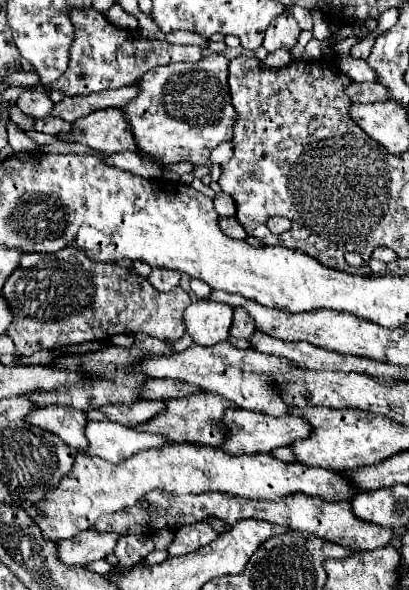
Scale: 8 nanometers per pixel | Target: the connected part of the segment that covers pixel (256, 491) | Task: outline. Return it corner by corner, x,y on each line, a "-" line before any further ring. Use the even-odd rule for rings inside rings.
170,443
160,449
148,449
144,453
138,453
136,457
130,457
122,463
108,463
100,457
78,453
68,477
64,477
64,481
60,481
56,489
48,491
42,503
20,505
40,525
44,537
52,541
64,541
68,537
72,539
76,533
90,529
100,517
122,511
156,489
168,491
172,495
216,491
228,493
232,497
266,501
276,501
294,493
320,497
324,501
352,501
360,493
358,485
354,485
354,481
344,471
284,463
270,453
230,455
224,453
222,447
-
40,513
44,513
44,517
40,517

